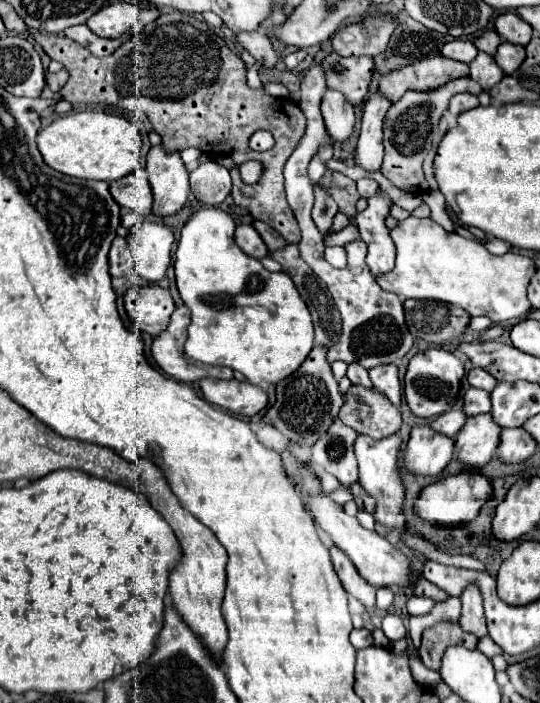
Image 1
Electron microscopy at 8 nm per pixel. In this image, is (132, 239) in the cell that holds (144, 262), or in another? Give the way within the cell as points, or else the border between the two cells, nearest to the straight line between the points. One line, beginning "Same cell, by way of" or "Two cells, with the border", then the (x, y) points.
Same cell, by way of (138, 251)

